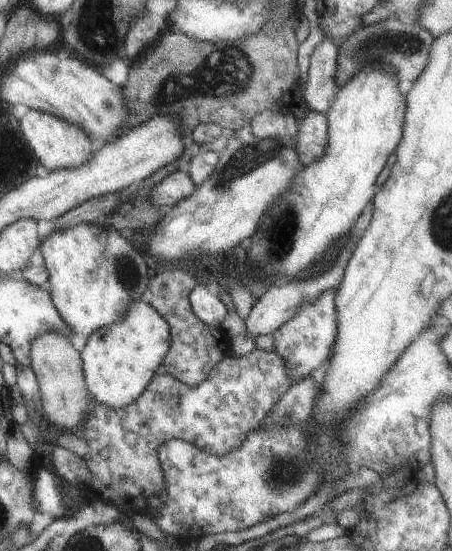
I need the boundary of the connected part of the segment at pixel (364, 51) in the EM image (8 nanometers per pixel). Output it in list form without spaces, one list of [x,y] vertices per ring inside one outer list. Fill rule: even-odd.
[[[386,17],[384,21],[378,21],[370,25],[362,24],[337,46],[338,57],[336,57],[334,83],[336,83],[337,88],[342,87],[360,69],[366,69],[370,65],[390,67],[390,71],[396,75],[398,81],[413,83],[426,65],[432,41],[434,41],[432,35],[426,29],[422,29],[416,22],[408,23],[408,21],[398,18]]]

